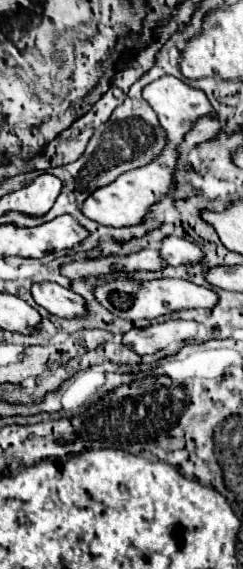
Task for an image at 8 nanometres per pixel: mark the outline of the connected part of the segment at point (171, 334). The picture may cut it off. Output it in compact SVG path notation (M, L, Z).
M168 320L148 328L132 328L122 342L136 354L156 354L172 342L190 342L198 336L198 324L192 320Z

